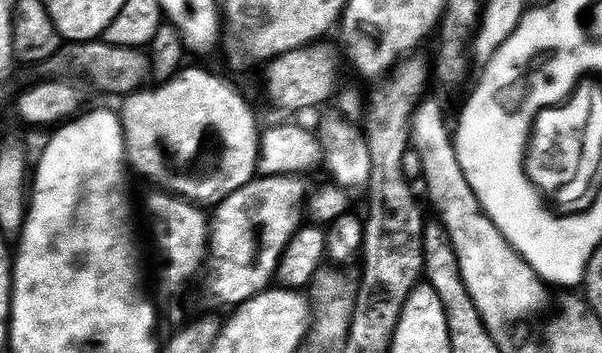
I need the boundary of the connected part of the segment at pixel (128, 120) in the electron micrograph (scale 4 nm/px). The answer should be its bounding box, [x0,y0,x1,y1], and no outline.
[118,68,261,196]

